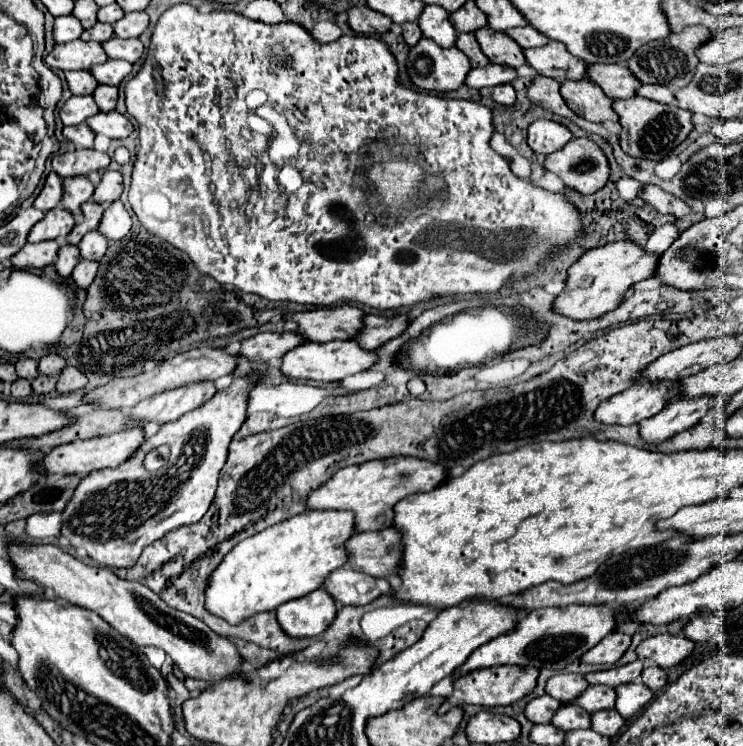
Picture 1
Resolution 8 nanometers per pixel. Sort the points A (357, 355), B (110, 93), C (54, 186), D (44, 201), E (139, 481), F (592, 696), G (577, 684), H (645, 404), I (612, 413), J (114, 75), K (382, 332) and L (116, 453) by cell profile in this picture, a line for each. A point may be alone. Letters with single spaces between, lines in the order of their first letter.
A
B
C D
E
F
G
H I
J
K
L

